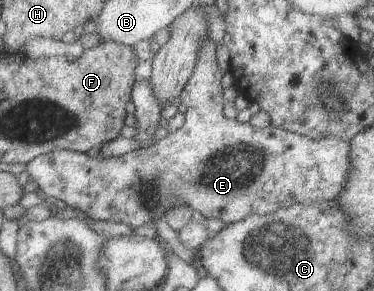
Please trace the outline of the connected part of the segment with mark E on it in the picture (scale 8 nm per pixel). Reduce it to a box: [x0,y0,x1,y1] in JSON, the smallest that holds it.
[25,37,350,229]

